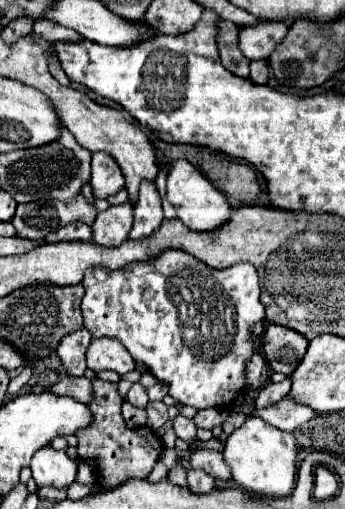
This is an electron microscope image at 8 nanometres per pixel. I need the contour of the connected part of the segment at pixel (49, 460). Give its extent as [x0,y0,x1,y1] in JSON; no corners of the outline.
[31,446,77,488]

